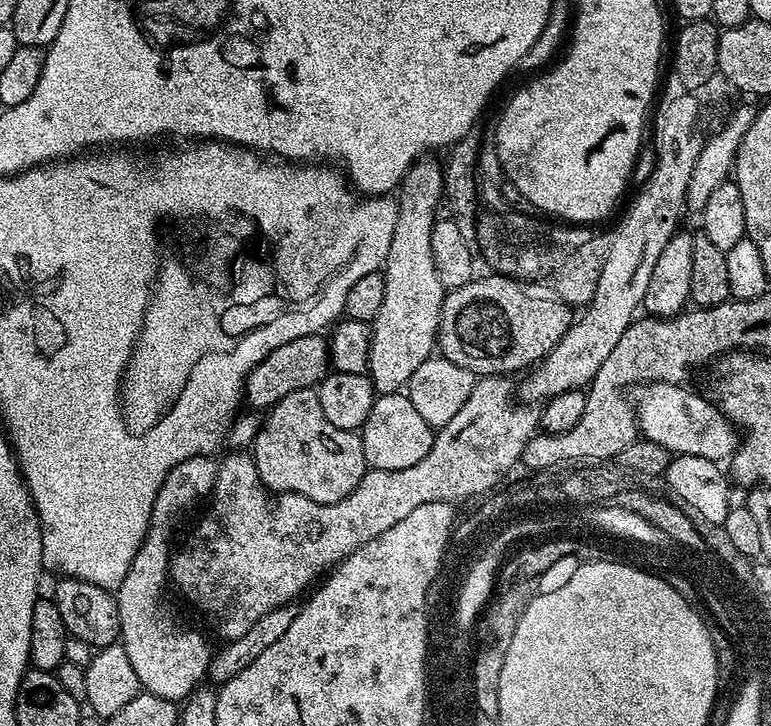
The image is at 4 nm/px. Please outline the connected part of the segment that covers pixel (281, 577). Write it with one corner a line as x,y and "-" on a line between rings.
229,451
227,455
216,469
216,484
204,517
197,522
188,541
170,556
171,583
176,583
177,590
216,623
216,632
224,636
225,641
242,638
262,614
293,603
303,588
311,589
325,575
324,568
331,569
339,564
337,557
345,552
333,541
333,523
326,508
317,508
316,502
297,492
269,492
260,480
255,460
247,451

